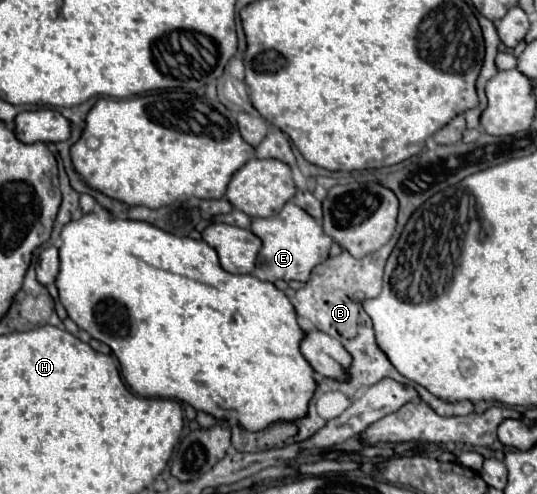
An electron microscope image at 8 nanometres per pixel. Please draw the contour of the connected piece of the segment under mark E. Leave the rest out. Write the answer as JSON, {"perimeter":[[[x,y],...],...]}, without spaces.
{"perimeter":[[[291,201],[275,217],[253,219],[251,231],[263,241],[253,271],[253,275],[261,281],[309,281],[311,269],[329,257],[329,249],[333,245],[333,239],[325,235],[319,221],[315,221],[309,213],[303,213],[303,209]]]}

